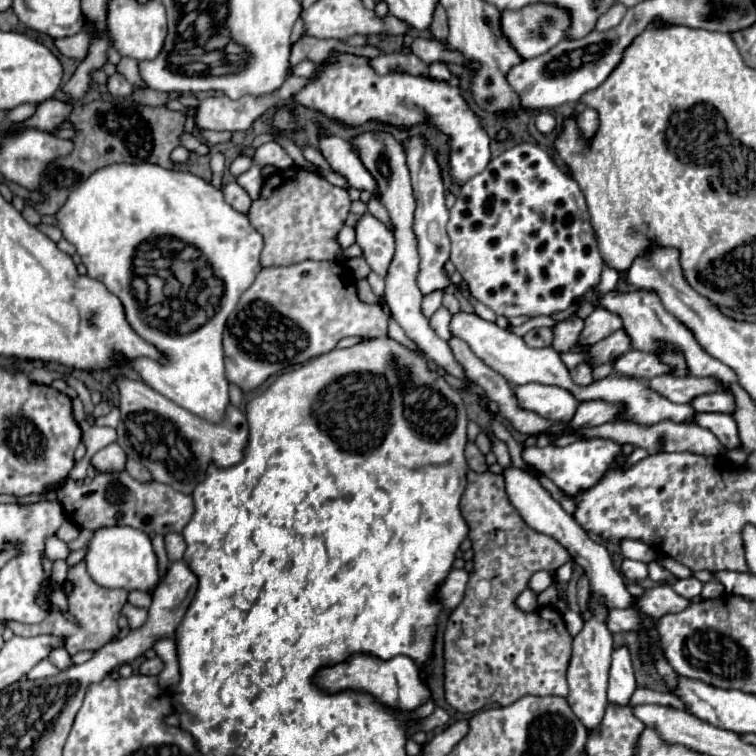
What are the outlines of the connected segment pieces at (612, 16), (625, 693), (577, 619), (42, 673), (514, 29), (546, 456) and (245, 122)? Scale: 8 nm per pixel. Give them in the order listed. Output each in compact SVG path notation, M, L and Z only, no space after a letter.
M616 3L610 7L610 11L606 11L606 15L602 15L602 19L598 19L596 23L596 31L610 31L610 27L616 27L622 21L622 15L626 13L626 7Z
M626 645L614 649L612 667L610 667L610 685L608 685L608 701L618 705L628 705L630 695L636 689L632 657Z
M566 609L566 611L564 611L564 621L566 621L566 627L568 627L568 633L570 633L572 637L576 637L576 635L580 633L582 625L584 625L584 621L582 621L580 613L574 613L572 609Z
M38 663L30 669L28 673L28 679L46 679L46 677L54 677L60 669L54 667L52 663Z
M530 3L530 7L522 7L522 11L502 11L500 27L502 35L516 49L516 53L520 53L522 59L530 59L546 53L550 47L558 45L566 37L570 15L566 15L562 7L554 7L554 3Z
M586 439L586 441L570 443L566 447L556 447L556 445L526 447L522 453L526 463L534 465L540 473L550 477L568 495L578 495L580 491L588 491L590 487L594 487L594 483L600 483L602 475L606 475L606 471L618 465L616 459L620 455L622 455L622 447L618 447L618 443L610 439L590 439L590 441Z
M320 63L318 67L316 67L316 71L312 73L312 77L296 77L296 75L290 75L286 81L284 81L284 85L280 87L280 89L276 89L272 95L258 95L258 97L254 97L254 95L246 95L246 97L240 97L240 99L230 99L230 97L226 97L225 94L218 92L213 97L208 97L208 99L202 99L202 103L198 105L198 113L196 113L196 125L198 125L198 129L212 129L212 131L246 131L246 129L250 129L252 127L252 123L262 115L262 113L266 113L268 109L272 109L274 105L278 105L280 101L284 101L284 99L290 99L298 89L302 89L308 81L312 81L314 77L316 77L316 73L320 71L324 67L324 63Z

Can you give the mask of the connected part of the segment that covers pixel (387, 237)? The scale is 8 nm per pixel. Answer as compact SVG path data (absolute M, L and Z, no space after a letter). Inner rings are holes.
M366 213L356 223L356 243L362 247L370 269L384 277L394 255L394 235L390 229L380 219Z

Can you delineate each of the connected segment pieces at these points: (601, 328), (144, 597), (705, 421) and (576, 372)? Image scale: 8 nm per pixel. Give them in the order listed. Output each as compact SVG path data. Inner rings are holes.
M596 307L592 311L592 315L586 317L584 323L586 325L584 325L584 331L580 335L580 343L594 345L600 339L608 337L610 333L614 333L616 329L620 329L622 327L622 317L614 315L612 311L606 311L604 307Z
M132 591L132 593L128 595L128 601L130 601L132 605L136 605L136 607L144 607L144 609L150 607L150 595L148 595L148 593L142 593L142 591Z
M694 413L692 419L696 425L710 429L722 443L726 449L734 449L740 445L738 439L738 429L736 429L736 421L732 419L732 415L710 415L710 413Z
M580 363L578 367L574 367L574 369L570 371L570 375L572 375L574 383L578 383L578 385L588 385L588 383L592 383L592 369L590 369L590 365L586 365L586 363Z

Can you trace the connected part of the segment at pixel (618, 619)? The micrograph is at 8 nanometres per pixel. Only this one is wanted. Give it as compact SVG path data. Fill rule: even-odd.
M610 609L608 617L606 617L606 625L612 633L638 631L640 629L640 617L634 609Z

